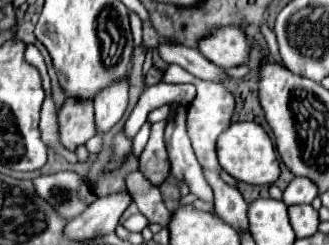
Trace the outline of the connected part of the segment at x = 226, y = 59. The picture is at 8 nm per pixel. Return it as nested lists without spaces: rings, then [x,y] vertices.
[[[215,27],[209,35],[197,41],[199,53],[217,67],[227,69],[247,61],[249,43],[245,31],[239,27]]]

